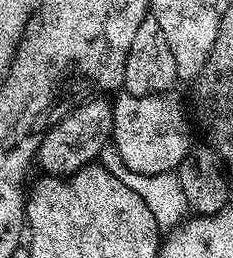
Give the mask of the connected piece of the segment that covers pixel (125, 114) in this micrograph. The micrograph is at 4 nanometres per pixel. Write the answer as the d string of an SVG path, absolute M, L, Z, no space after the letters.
M119 94L117 100L113 100L114 109L114 133L112 142L118 148L120 157L124 157L124 165L128 165L128 169L133 169L136 173L144 173L145 175L155 175L156 173L168 173L169 171L177 172L178 166L184 161L184 157L192 149L190 143L190 127L192 131L192 123L184 112L178 108L178 103L174 99L166 99L165 94L160 95L128 95Z

